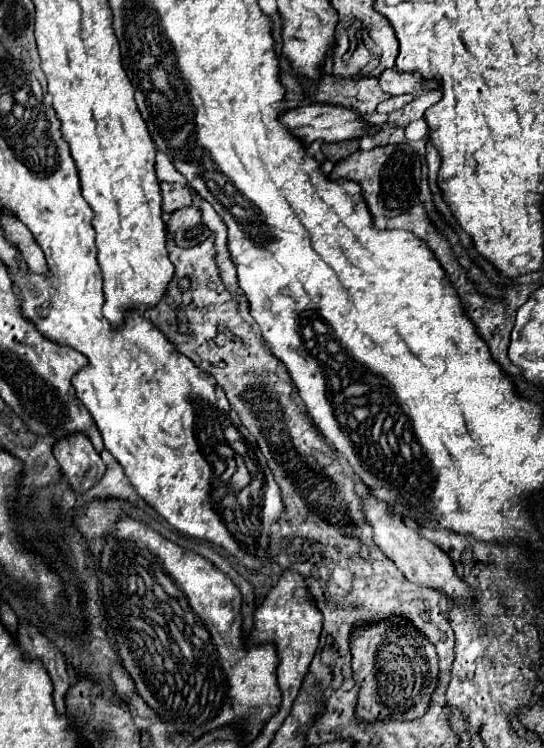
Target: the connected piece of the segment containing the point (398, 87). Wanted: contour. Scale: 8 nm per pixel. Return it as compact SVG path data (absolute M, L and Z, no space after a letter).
M387 70L379 76L379 86L395 96L395 94L403 94L403 92L413 92L415 88L421 88L423 82L417 84L417 76L413 74L405 74L405 72L397 72L397 70Z

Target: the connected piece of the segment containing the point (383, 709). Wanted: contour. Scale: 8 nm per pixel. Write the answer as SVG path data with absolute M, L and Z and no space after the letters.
M387 616L373 624L357 624L351 634L351 668L357 680L359 698L355 716L359 722L377 720L417 720L421 718L437 688L439 656L427 636L423 636L405 616Z

